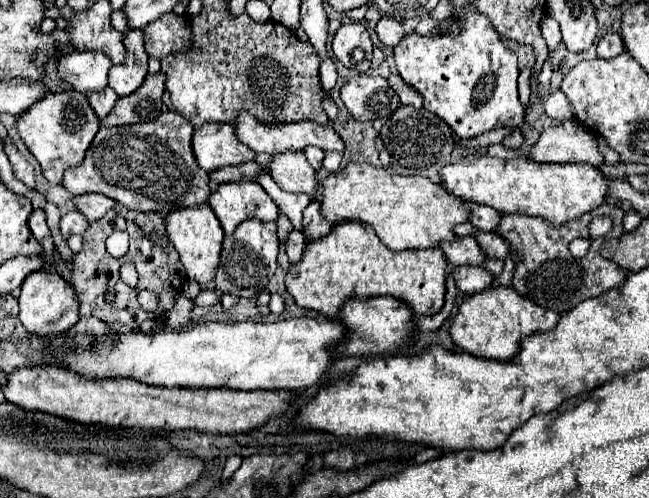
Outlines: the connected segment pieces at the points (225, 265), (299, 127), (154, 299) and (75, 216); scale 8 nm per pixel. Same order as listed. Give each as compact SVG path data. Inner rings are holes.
M244 220L238 224L234 234L224 236L220 266L216 268L214 284L222 294L234 294L238 298L254 298L262 290L266 290L268 280L276 272L276 256L278 256L278 236L276 222L262 220Z
M242 112L234 120L236 138L250 146L254 152L266 152L266 154L278 154L284 150L304 150L306 146L318 146L322 150L336 150L344 152L342 138L332 130L330 124L314 124L314 122L298 122L298 124L260 124L260 120L254 120L248 112Z
M142 290L142 292L138 292L138 302L144 310L154 310L158 306L158 296L154 292Z
M78 210L64 214L62 220L60 220L60 232L62 232L64 240L72 234L82 234L86 228L88 228L88 220L84 216L80 216Z

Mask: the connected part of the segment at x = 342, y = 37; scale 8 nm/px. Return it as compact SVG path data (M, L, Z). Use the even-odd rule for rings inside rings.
M360 22L340 26L332 40L332 52L346 68L366 72L372 64L372 40L366 26Z

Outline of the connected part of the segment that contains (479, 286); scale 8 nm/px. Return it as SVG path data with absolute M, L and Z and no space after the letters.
M482 266L452 268L452 276L456 280L456 288L460 288L468 296L474 292L482 292L484 288L488 288L492 284L492 274L486 272Z

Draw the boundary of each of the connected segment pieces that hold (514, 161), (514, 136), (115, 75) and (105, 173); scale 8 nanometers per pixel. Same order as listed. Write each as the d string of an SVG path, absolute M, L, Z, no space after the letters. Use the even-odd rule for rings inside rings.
M476 154L476 158L462 158L456 164L448 164L440 170L442 174L442 186L468 202L478 202L478 204L486 204L492 206L498 212L506 212L506 214L526 214L526 216L540 216L546 218L550 226L562 226L570 220L576 220L584 214L588 214L590 210L598 208L604 204L606 194L608 194L608 180L606 176L592 164L538 164L532 162L528 158L510 158L510 160L502 160L502 158L490 158L490 156L482 156Z
M516 128L510 136L506 136L504 140L502 140L502 144L504 144L504 148L508 148L508 150L518 150L520 148L520 144L524 142L524 138L522 138L522 132Z
M126 30L126 62L112 66L110 68L110 80L108 86L118 94L118 96L128 96L132 94L146 78L146 64L148 64L148 54L144 50L144 36L142 30Z
M166 112L160 114L156 120L146 124L134 124L134 126L114 126L106 128L102 126L98 134L94 136L82 164L78 168L68 168L66 176L62 180L62 186L72 194L86 194L86 192L100 192L104 196L110 196L118 204L138 210L138 212L160 212L166 216L172 210L198 206L208 200L210 186L208 186L208 174L198 168L194 152L192 152L192 134L194 126L180 116L178 112Z

